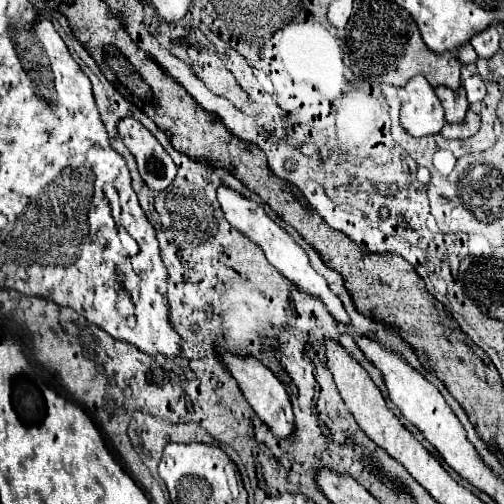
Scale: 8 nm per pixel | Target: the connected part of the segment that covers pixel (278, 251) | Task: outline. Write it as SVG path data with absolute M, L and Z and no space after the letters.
M219 187L217 191L217 199L221 203L221 209L225 213L225 219L237 229L241 231L247 239L251 239L253 243L257 243L257 247L265 253L267 261L279 271L283 273L301 293L307 293L311 297L317 297L323 301L323 305L327 307L329 315L335 319L335 323L339 325L351 325L351 319L349 315L345 313L341 301L337 295L331 293L331 289L327 287L327 281L309 265L309 259L307 259L307 253L293 241L293 237L283 229L279 227L273 219L267 217L267 213L263 211L263 207L259 207L257 203L253 203L251 199L245 199L241 197L239 193L233 193L233 189L225 189L225 187Z

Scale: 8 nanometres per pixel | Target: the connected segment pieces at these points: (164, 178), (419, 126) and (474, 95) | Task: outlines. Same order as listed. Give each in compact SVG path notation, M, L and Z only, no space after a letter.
M133 117L119 121L119 137L137 159L139 175L153 191L165 191L175 179L175 163L161 143Z
M415 75L407 85L407 101L401 105L399 121L411 137L425 137L439 133L445 125L443 107L435 95L435 89L423 75Z
M471 75L469 79L465 79L463 87L465 87L467 99L471 103L481 103L483 101L483 97L485 97L485 85L483 85L483 79L479 75Z

